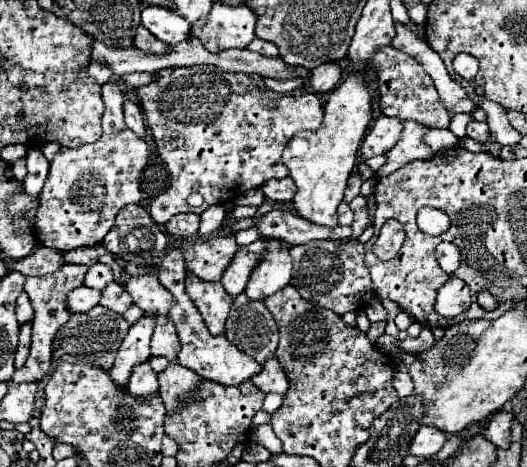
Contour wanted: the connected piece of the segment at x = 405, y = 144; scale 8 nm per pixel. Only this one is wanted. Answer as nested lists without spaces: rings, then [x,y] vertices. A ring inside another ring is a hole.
[[[405,122],[399,142],[393,146],[391,152],[385,154],[387,162],[381,170],[373,174],[373,178],[385,178],[387,174],[399,170],[413,160],[429,160],[431,156],[435,156],[435,152],[423,142],[425,132],[427,130],[423,130],[423,126],[415,126],[415,122]]]

